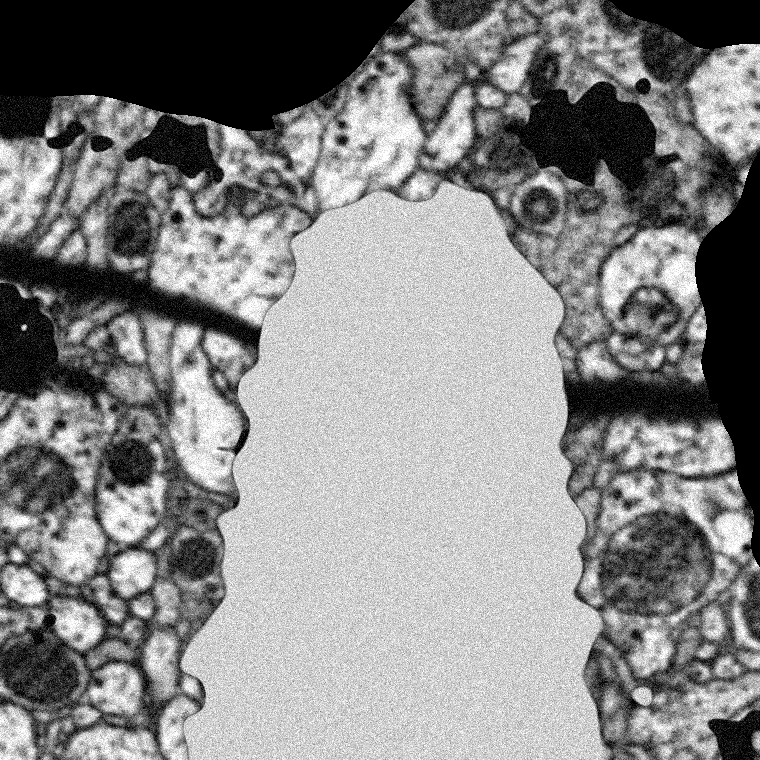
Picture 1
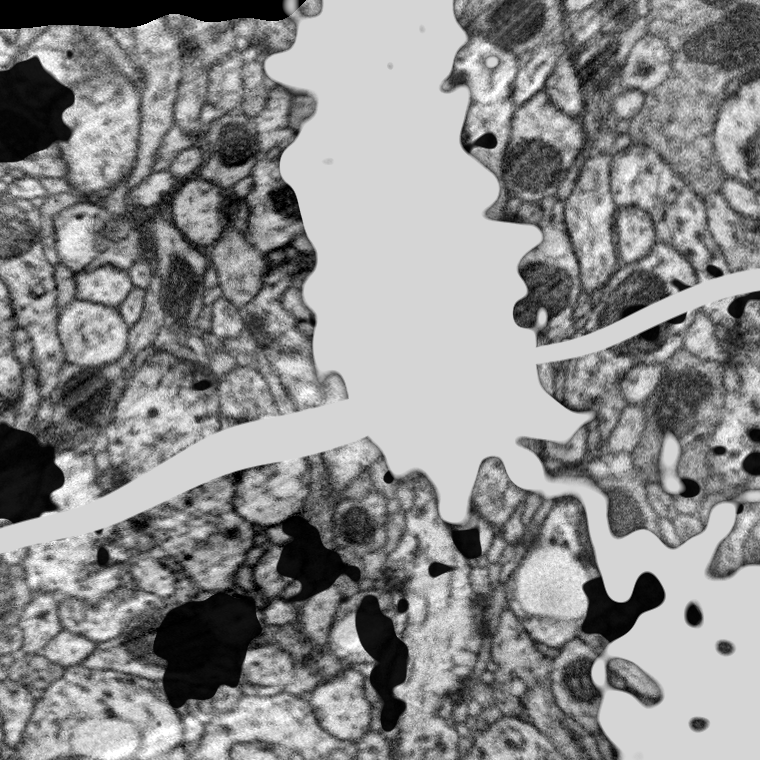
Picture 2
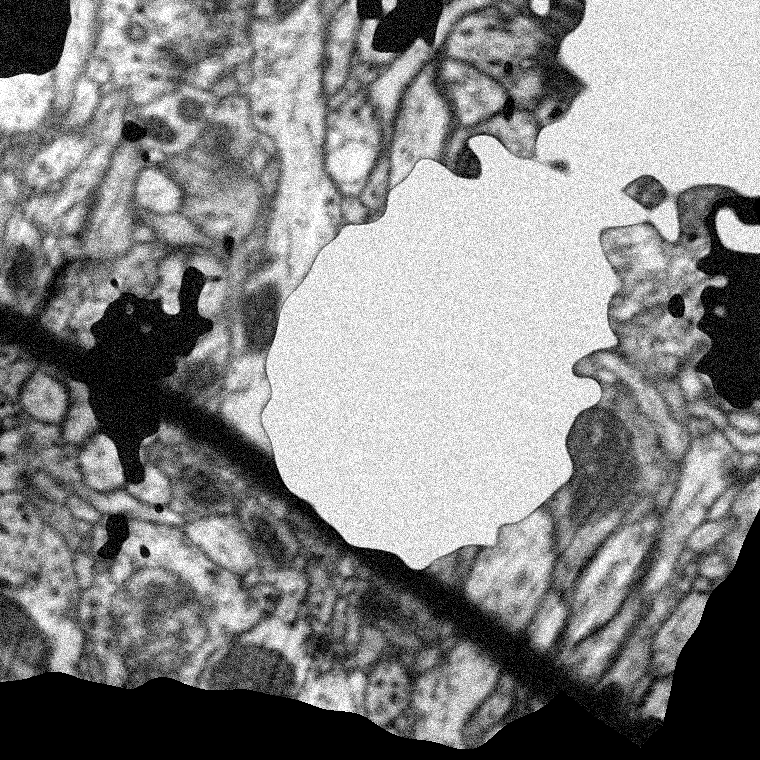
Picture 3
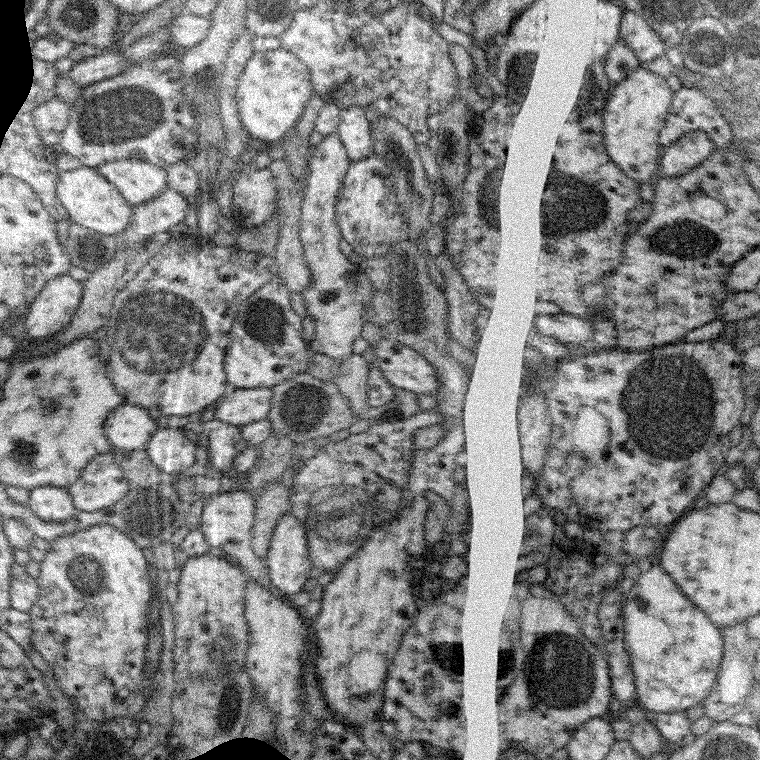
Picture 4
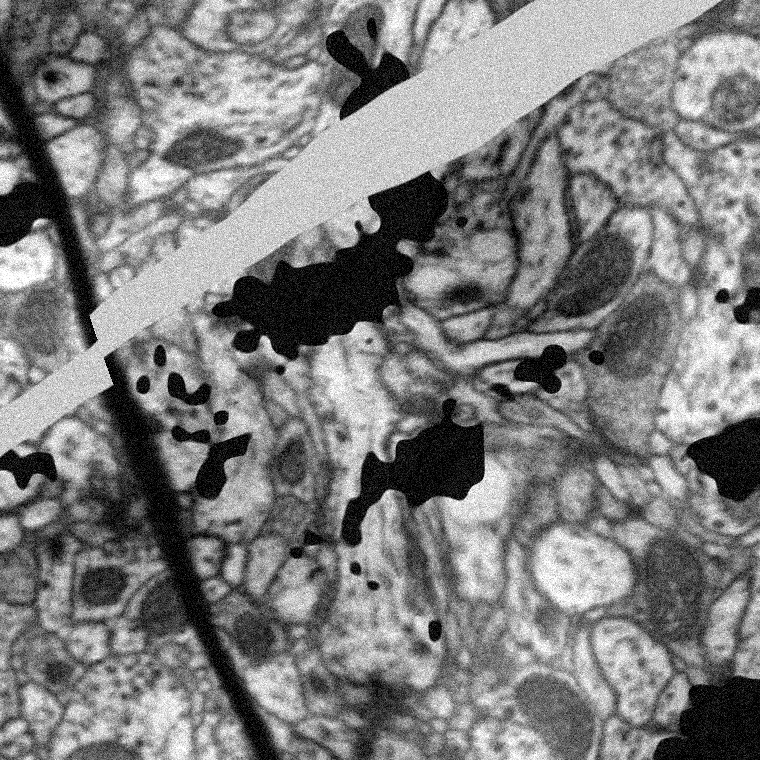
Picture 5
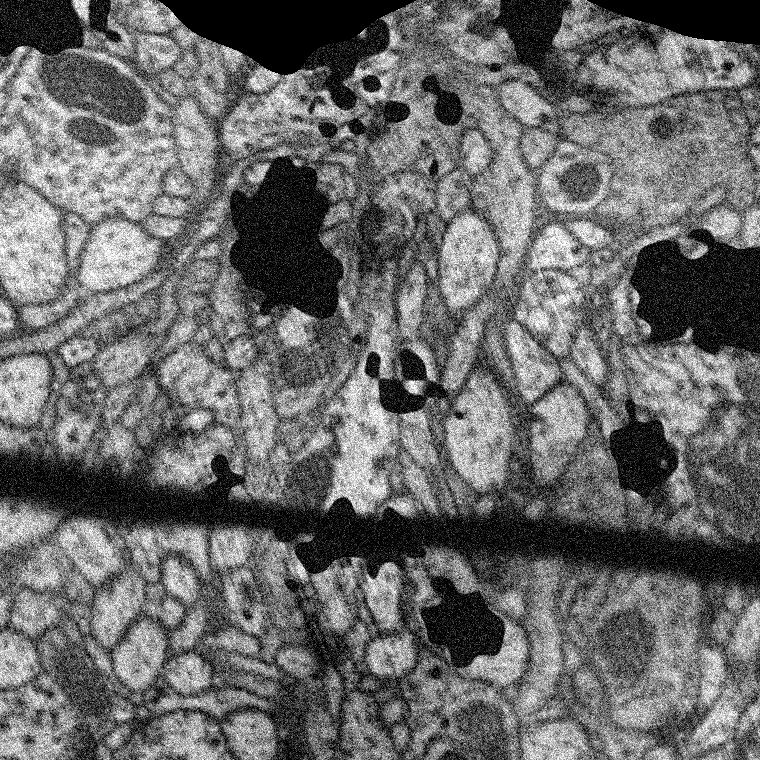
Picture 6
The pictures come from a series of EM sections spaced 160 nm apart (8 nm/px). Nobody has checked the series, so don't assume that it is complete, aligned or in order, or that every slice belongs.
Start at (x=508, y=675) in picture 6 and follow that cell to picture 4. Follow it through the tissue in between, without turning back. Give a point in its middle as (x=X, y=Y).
(x=724, y=558)

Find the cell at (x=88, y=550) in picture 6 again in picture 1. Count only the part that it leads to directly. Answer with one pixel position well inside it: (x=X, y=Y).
(x=19, y=583)

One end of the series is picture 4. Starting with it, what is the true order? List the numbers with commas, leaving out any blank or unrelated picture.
4, 1, 2, 5, 3, 6

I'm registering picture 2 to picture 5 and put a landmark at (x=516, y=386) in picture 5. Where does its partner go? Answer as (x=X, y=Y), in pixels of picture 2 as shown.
(x=582, y=455)

